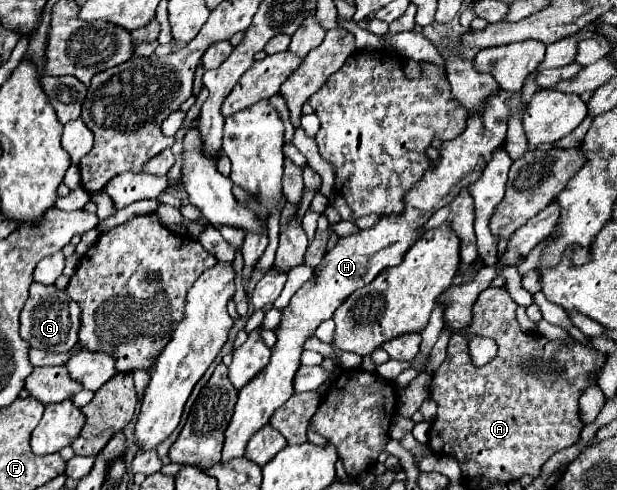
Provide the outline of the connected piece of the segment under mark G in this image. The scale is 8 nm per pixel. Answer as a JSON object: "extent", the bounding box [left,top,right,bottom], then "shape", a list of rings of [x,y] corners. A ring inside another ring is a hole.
{"extent":[21,282,81,352],"shape":[[[33,282],[29,288],[29,300],[25,302],[25,308],[21,312],[21,336],[29,340],[31,348],[39,350],[55,350],[55,352],[67,352],[71,350],[79,340],[79,328],[81,328],[81,310],[79,304],[67,298],[65,290],[57,290],[53,284],[37,284]],[[47,302],[53,302],[51,308],[47,308]]]}

